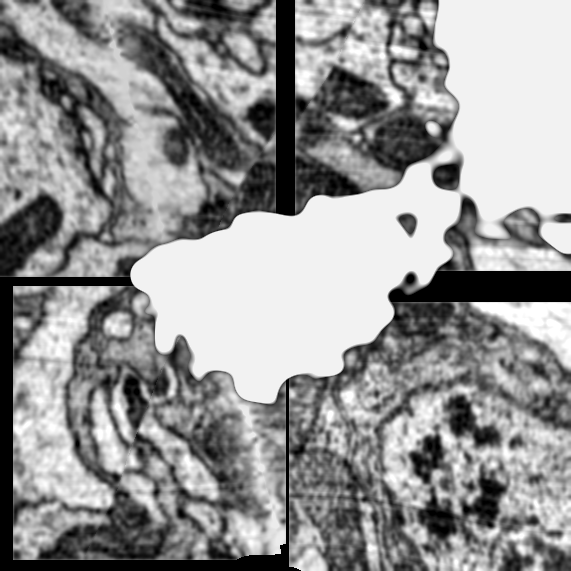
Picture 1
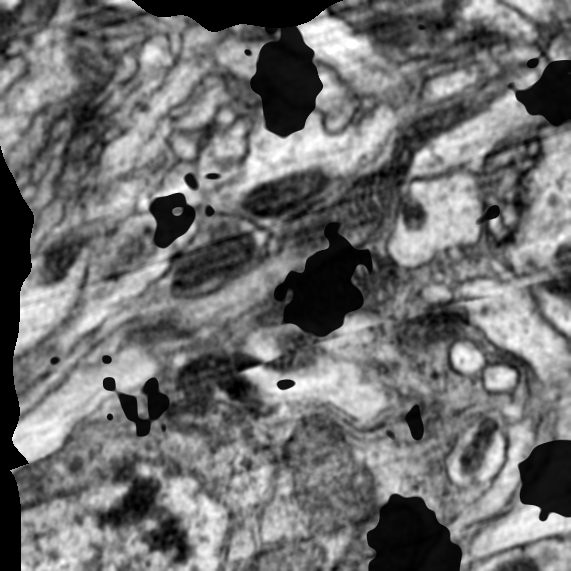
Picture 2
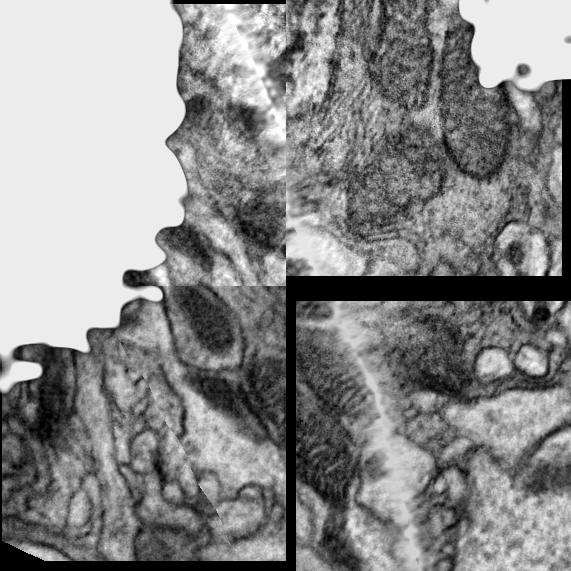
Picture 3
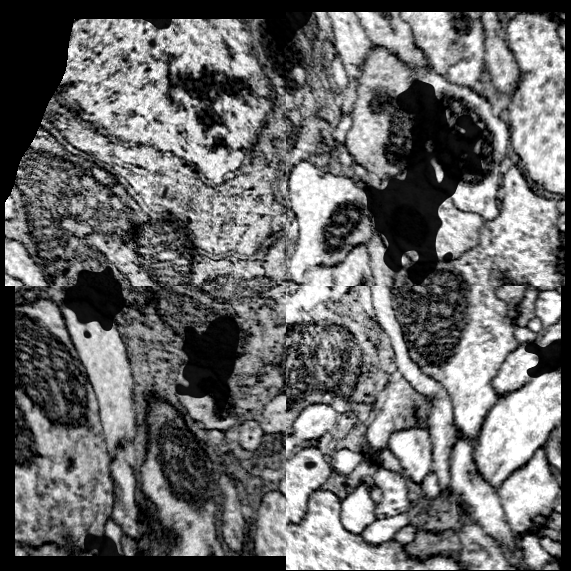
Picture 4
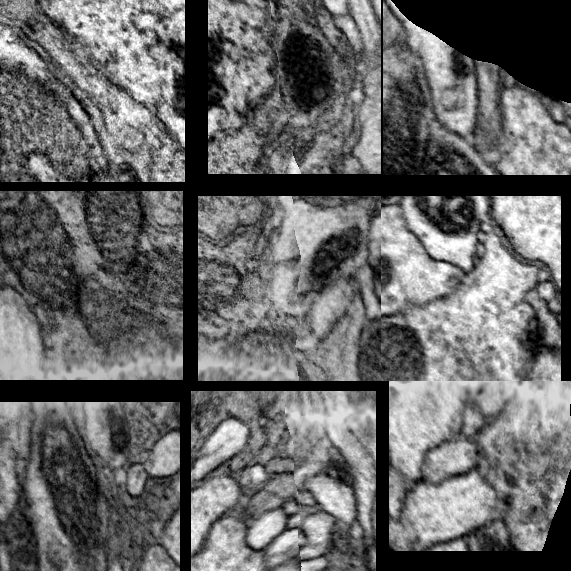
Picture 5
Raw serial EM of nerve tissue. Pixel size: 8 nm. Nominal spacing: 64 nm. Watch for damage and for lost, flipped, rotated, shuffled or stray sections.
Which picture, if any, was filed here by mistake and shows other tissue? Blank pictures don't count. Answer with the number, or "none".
none

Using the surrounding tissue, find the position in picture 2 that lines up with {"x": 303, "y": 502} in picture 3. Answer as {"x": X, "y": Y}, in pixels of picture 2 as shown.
{"x": 366, "y": 157}

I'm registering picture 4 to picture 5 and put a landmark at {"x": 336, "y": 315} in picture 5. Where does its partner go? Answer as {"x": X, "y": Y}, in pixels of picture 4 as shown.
{"x": 366, "y": 270}

